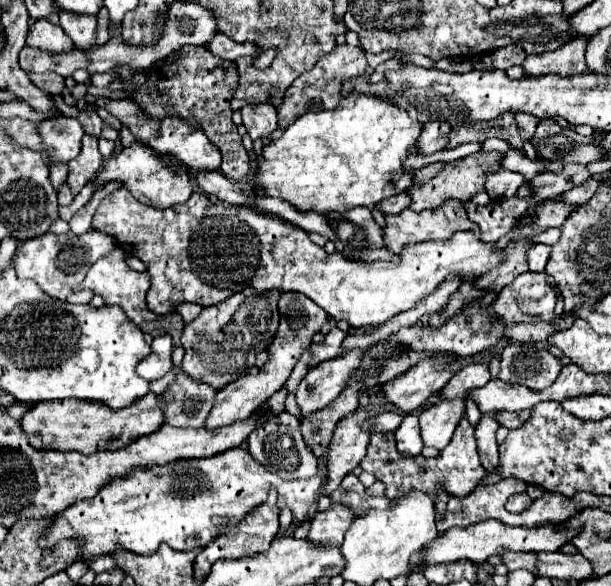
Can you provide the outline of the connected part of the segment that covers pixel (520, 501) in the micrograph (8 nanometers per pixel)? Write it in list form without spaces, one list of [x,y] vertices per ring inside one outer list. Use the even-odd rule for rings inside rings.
[[[521,492],[521,494],[513,494],[513,496],[507,500],[505,508],[507,508],[509,512],[515,512],[515,514],[519,514],[519,512],[527,510],[531,504],[533,504],[533,500],[527,496],[527,492]]]

